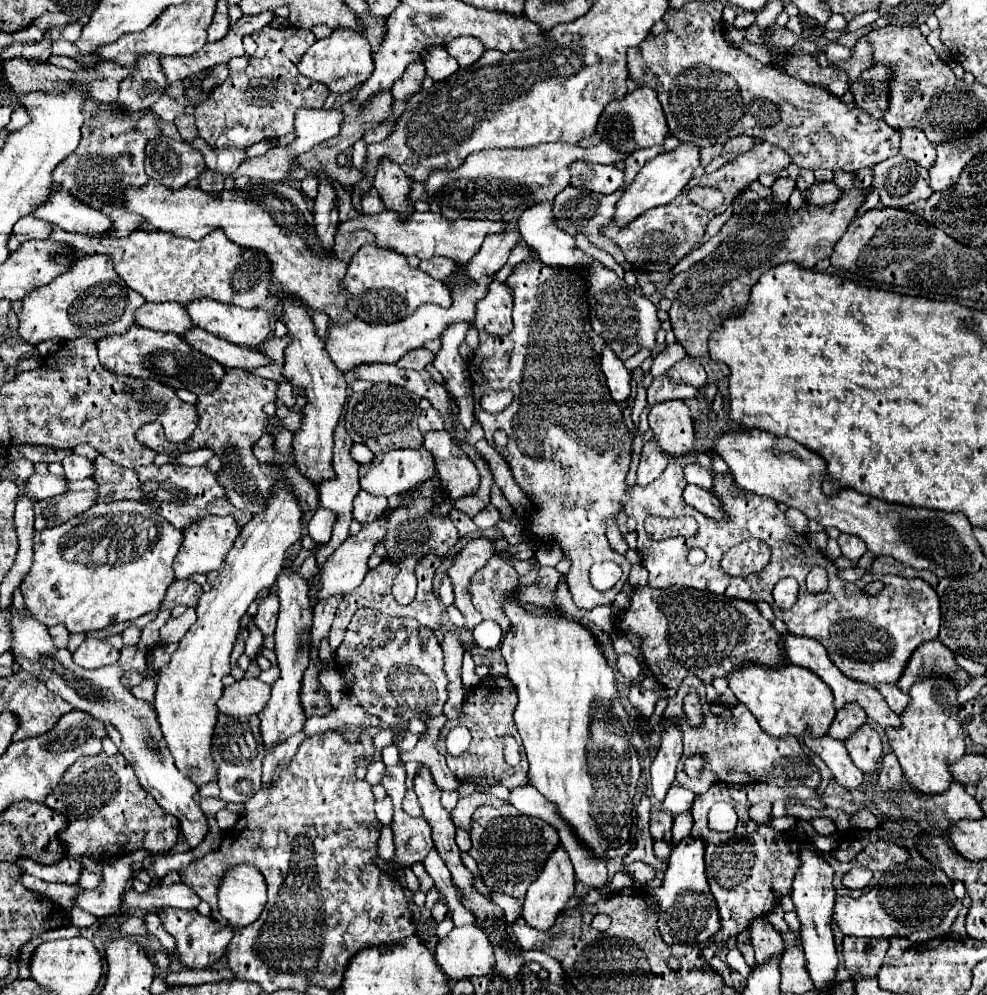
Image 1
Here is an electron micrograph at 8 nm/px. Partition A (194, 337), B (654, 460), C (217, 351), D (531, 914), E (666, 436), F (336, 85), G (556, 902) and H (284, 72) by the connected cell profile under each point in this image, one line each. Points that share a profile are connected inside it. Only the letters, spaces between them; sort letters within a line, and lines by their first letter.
A C
B
D G
E
F
H

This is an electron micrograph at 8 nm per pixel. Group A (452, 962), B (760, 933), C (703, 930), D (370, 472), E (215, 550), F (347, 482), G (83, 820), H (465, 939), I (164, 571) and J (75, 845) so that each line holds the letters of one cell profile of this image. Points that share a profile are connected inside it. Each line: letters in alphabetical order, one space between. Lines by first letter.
A H
B
C
D
E
F
G J
I

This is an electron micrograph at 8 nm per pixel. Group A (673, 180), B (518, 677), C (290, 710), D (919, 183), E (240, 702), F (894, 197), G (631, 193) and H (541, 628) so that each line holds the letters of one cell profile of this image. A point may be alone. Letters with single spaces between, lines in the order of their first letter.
A G
B H
C
D F
E

